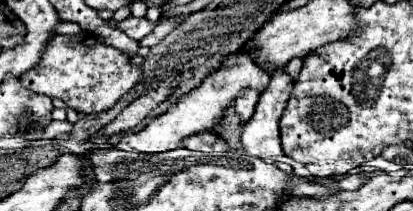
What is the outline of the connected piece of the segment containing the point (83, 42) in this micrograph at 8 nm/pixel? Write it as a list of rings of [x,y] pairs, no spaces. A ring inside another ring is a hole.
[[[56,34],[52,36],[52,42],[48,42],[42,60],[32,70],[24,72],[20,82],[32,92],[64,100],[66,106],[76,112],[98,114],[112,108],[128,90],[132,90],[140,76],[142,66],[132,64],[124,52],[102,44],[94,34]]]

